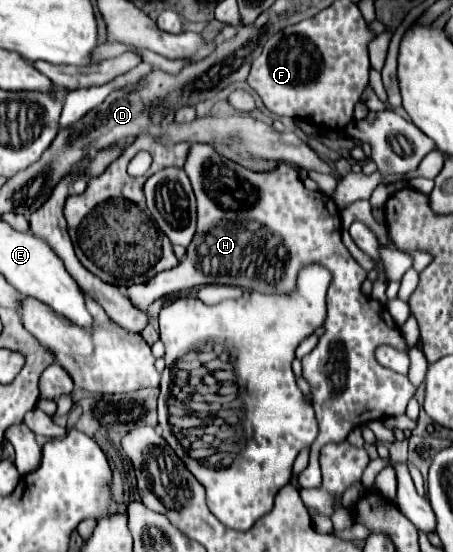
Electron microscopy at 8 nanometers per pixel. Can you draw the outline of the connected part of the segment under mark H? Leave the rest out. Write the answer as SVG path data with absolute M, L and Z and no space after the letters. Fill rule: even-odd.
M192 143L192 151L188 153L188 161L184 165L186 175L192 181L194 195L198 199L198 229L194 235L194 241L188 245L186 257L180 261L178 267L170 271L156 273L148 283L132 285L124 291L124 295L138 307L140 311L146 311L150 303L180 293L192 287L210 285L210 283L224 283L224 285L236 285L248 291L258 293L270 293L270 295L284 295L292 293L296 289L296 277L302 267L320 263L322 267L328 267L332 273L332 283L328 287L326 295L327 315L324 321L324 335L320 337L318 345L310 355L302 359L304 379L312 385L312 405L316 411L316 419L320 423L320 435L314 441L310 449L310 463L300 475L302 487L318 487L320 477L320 465L318 455L320 449L328 443L344 443L348 433L354 427L360 427L362 423L384 419L384 417L396 417L404 415L408 401L416 393L416 385L410 383L410 379L402 373L396 373L388 367L382 367L376 361L376 347L390 345L400 351L408 351L406 339L400 331L400 327L390 317L388 309L364 295L360 291L360 285L366 279L366 271L354 261L354 257L344 247L340 233L342 233L342 219L340 211L332 197L320 193L320 191L308 191L304 189L296 169L292 169L286 163L280 163L280 167L272 173L254 173L250 169L244 169L228 159L220 159L220 155L210 145Z

